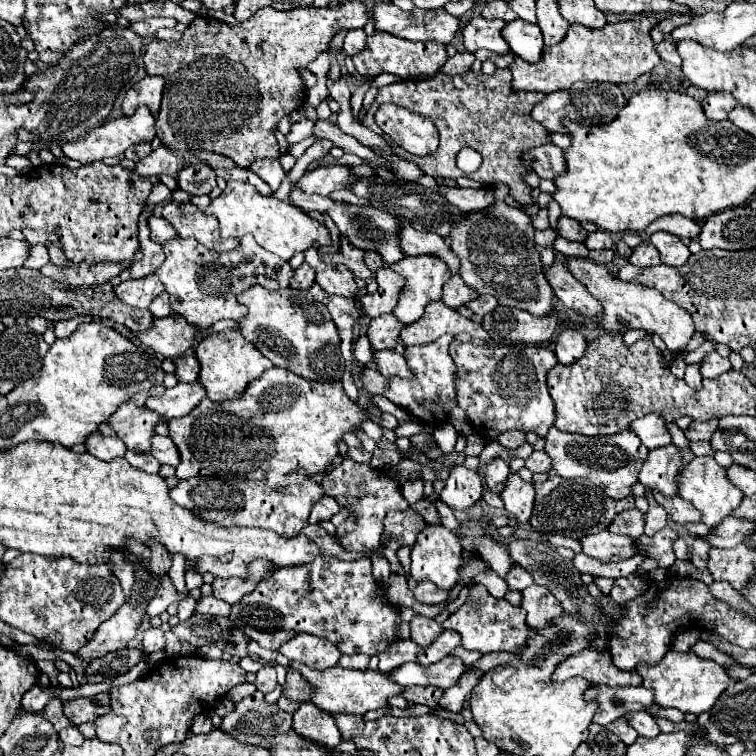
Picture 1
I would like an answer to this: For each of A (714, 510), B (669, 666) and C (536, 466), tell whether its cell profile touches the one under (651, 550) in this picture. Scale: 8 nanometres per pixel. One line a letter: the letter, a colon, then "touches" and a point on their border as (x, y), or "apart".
A: apart
B: apart
C: apart

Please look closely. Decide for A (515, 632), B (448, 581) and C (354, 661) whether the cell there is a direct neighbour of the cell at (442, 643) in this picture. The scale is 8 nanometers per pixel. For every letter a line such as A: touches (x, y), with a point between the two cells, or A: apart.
A: touches (456, 633)
B: apart
C: apart

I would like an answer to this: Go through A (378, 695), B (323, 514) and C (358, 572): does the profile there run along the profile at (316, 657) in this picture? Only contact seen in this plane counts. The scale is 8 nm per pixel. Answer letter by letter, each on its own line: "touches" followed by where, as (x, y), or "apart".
A: touches (311, 667)
B: apart
C: touches (315, 636)

